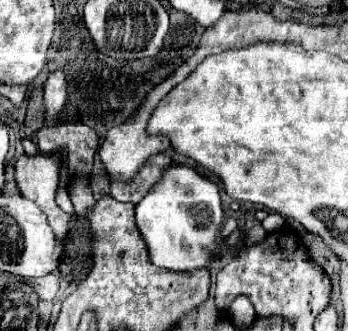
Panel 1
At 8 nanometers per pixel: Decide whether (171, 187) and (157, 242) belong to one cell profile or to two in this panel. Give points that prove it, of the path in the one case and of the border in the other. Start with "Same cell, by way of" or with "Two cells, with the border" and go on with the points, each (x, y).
Same cell, by way of (164, 206)

